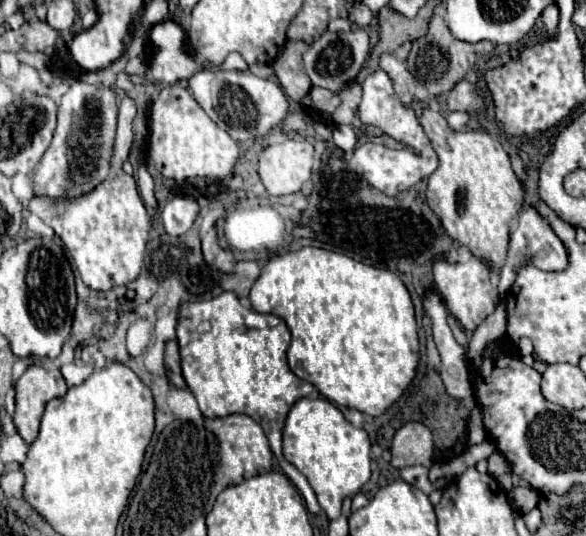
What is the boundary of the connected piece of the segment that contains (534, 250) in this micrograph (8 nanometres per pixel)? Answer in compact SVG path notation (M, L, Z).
M531 205L525 211L519 213L515 229L511 233L511 243L509 243L509 253L507 253L507 261L501 269L501 281L499 281L499 293L507 293L509 287L513 285L519 267L523 265L535 265L543 271L563 271L569 265L569 251L565 247L565 243L557 237L557 233L553 231L551 223Z

